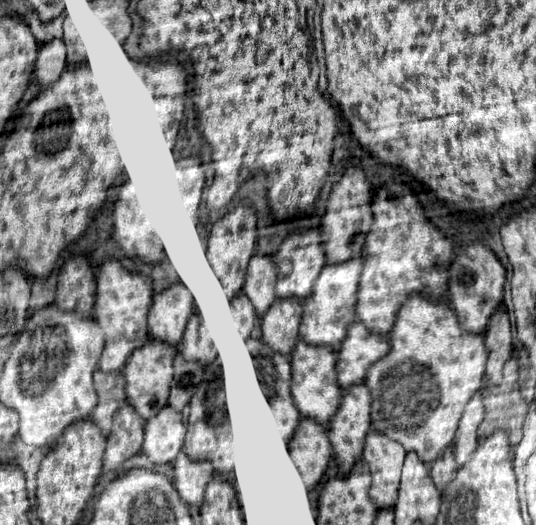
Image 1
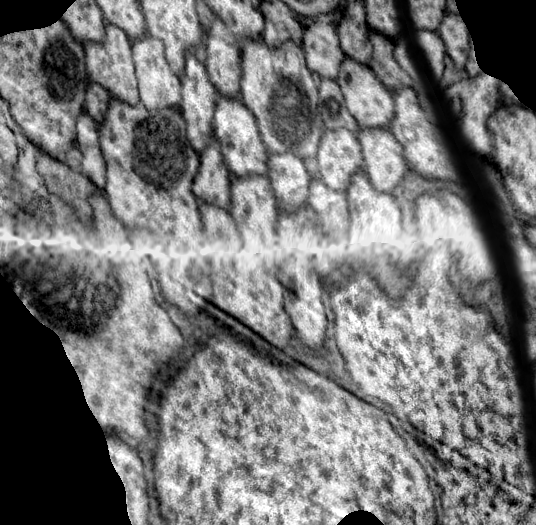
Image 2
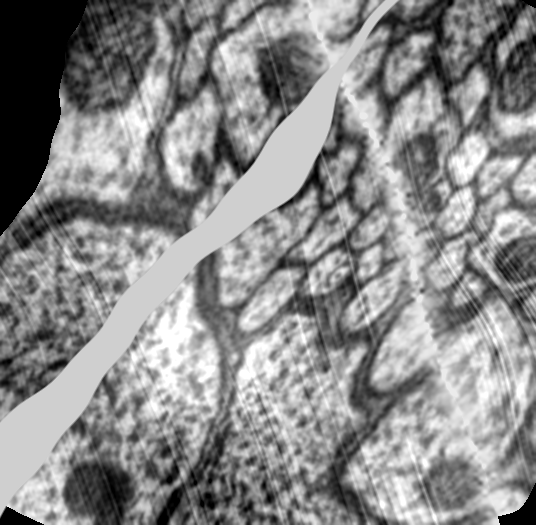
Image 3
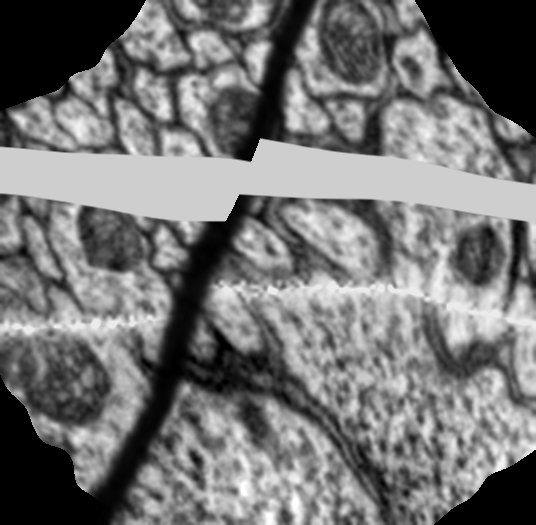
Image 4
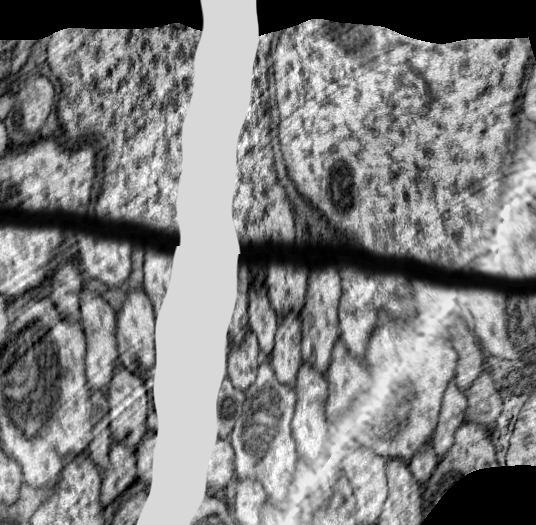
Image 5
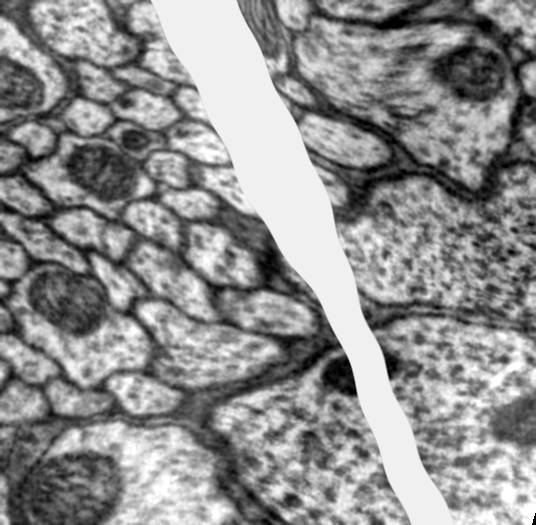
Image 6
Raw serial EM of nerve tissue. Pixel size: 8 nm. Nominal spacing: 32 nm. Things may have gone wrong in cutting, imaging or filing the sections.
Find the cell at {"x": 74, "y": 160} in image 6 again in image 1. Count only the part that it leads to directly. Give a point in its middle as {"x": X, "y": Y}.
{"x": 222, "y": 425}

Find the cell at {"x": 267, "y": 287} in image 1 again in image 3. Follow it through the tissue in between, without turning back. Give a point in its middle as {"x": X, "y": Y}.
{"x": 369, "y": 265}

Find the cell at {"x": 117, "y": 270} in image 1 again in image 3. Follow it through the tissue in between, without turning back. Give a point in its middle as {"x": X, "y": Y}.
{"x": 445, "y": 269}

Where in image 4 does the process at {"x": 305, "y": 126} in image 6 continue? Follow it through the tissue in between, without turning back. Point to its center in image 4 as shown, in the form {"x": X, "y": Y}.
{"x": 344, "y": 241}

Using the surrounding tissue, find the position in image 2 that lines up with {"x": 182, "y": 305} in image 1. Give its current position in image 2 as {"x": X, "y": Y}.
{"x": 378, "y": 172}

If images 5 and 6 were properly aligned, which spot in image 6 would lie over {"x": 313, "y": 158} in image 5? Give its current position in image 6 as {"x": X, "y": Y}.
{"x": 414, "y": 343}

